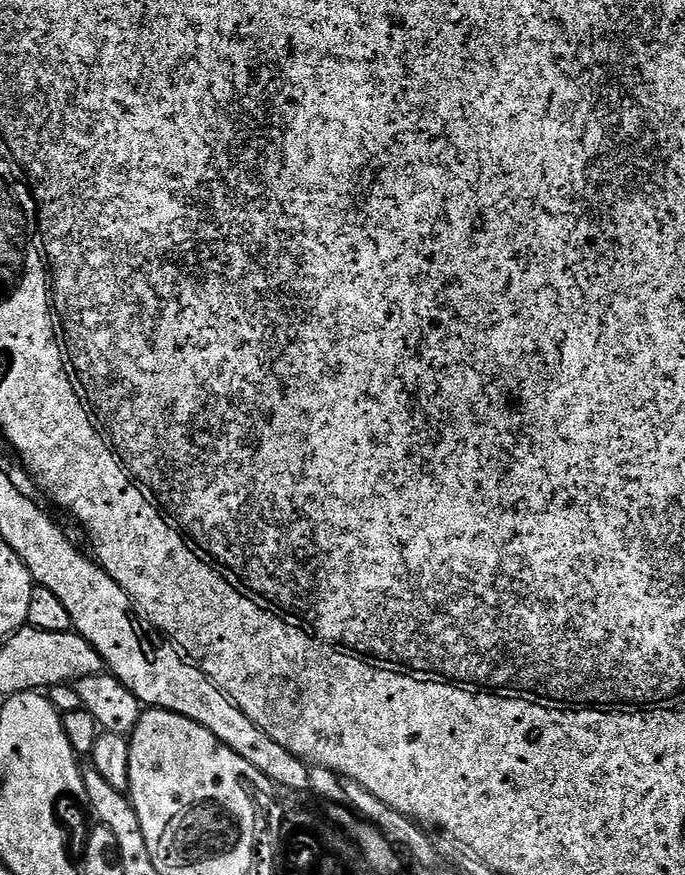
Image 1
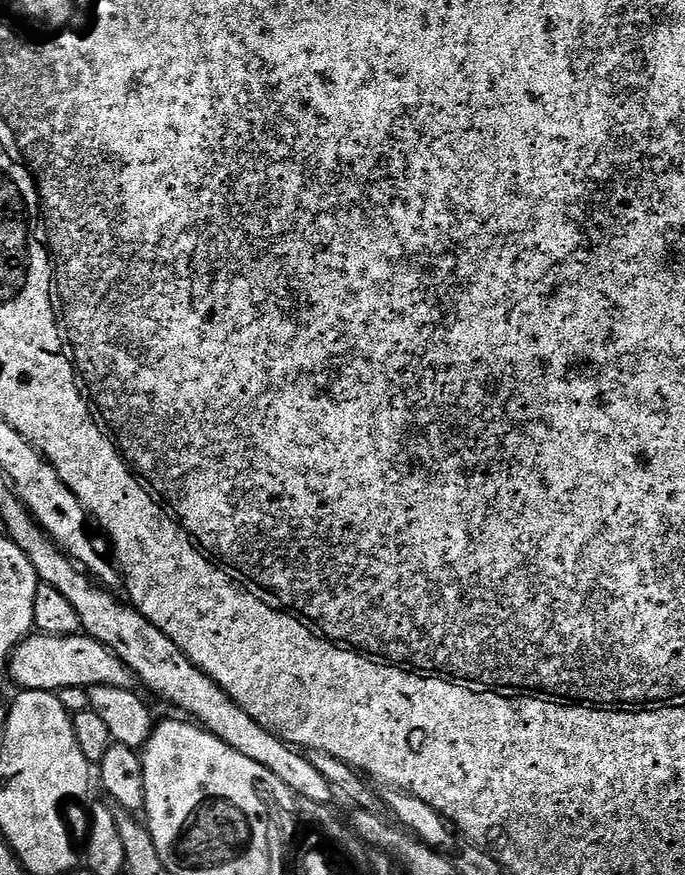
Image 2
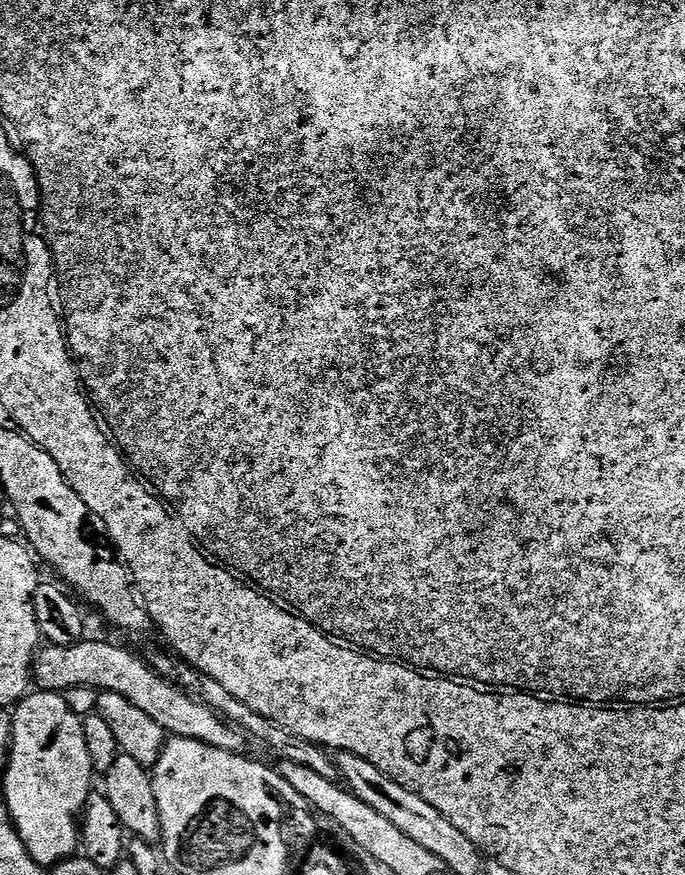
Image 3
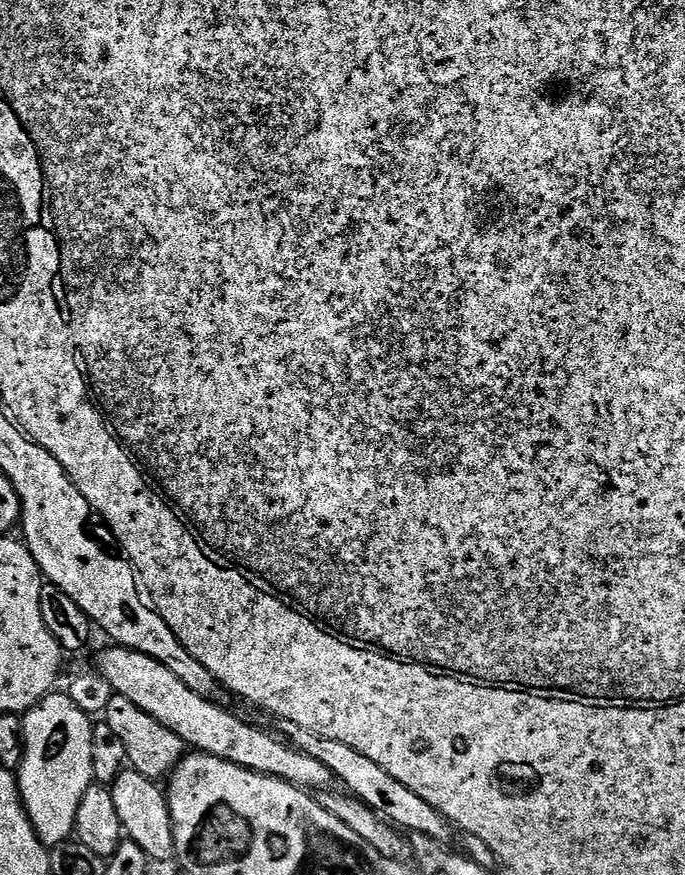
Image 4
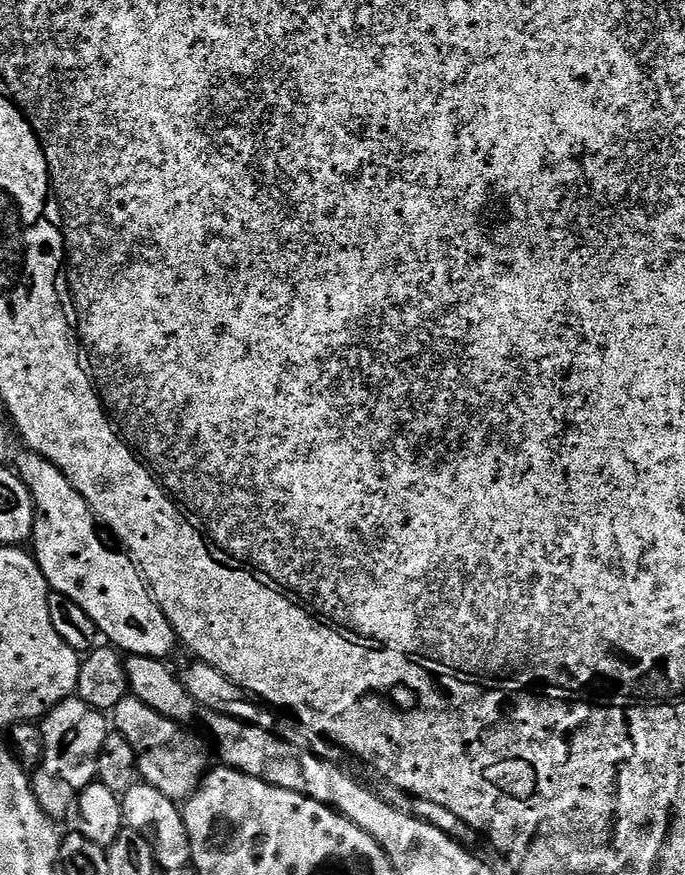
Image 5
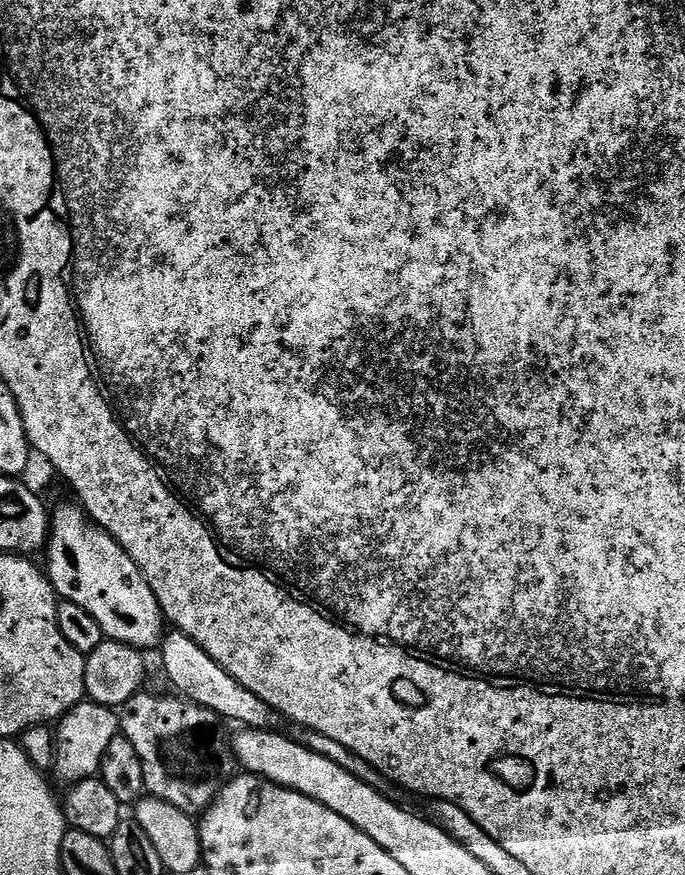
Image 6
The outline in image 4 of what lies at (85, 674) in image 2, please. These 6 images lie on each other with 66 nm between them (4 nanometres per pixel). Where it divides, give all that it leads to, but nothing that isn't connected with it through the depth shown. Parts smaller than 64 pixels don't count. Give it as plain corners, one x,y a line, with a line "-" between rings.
108,646
108,649
97,658
96,664
95,667
99,674
104,676
115,695
130,698
130,702
134,702
134,706
138,706
138,710
142,710
146,714
150,714
150,718
162,722
162,726
166,726
166,730
174,730
174,734
178,734
178,738
182,738
182,742
189,749
204,752
214,758
222,758
234,766
242,766
246,770
257,772
263,776
273,776
284,780
287,784
295,784
301,790
314,790
312,788
328,790
331,789
328,787
334,784
332,772
326,770
326,766
322,766
322,762
318,762
318,758
310,758
305,752
299,752
281,739
279,735
271,736
270,733
263,732
265,729
253,724
251,719
244,717
243,720
242,717
235,716
235,711
202,698
202,694
194,694
194,690
190,690
190,686
186,686
186,682
182,682
182,678
178,678
178,674
174,674
174,670
170,670
162,662
150,658
150,654
142,654
133,648

